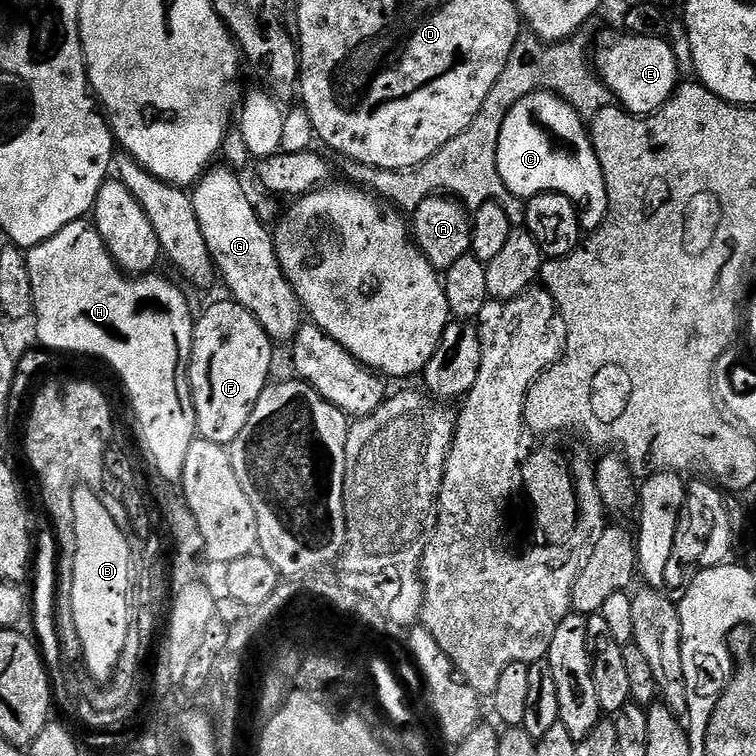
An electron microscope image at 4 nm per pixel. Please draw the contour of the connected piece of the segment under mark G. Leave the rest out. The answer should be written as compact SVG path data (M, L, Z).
M228 166L216 167L209 167L196 181L190 197L219 279L232 291L231 299L250 310L273 341L291 341L300 329L302 309L296 291L280 269L273 233L260 220L253 198L248 197L243 182L232 173L235 171Z

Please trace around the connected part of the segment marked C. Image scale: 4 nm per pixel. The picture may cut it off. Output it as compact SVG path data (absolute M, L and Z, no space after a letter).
M535 92L522 98L506 114L506 122L502 122L502 130L498 134L498 150L496 151L498 174L508 187L509 197L527 198L543 192L557 192L570 198L580 214L580 227L591 234L599 228L600 223L608 217L608 191L602 166L596 157L592 138L585 121L571 106L554 92Z

